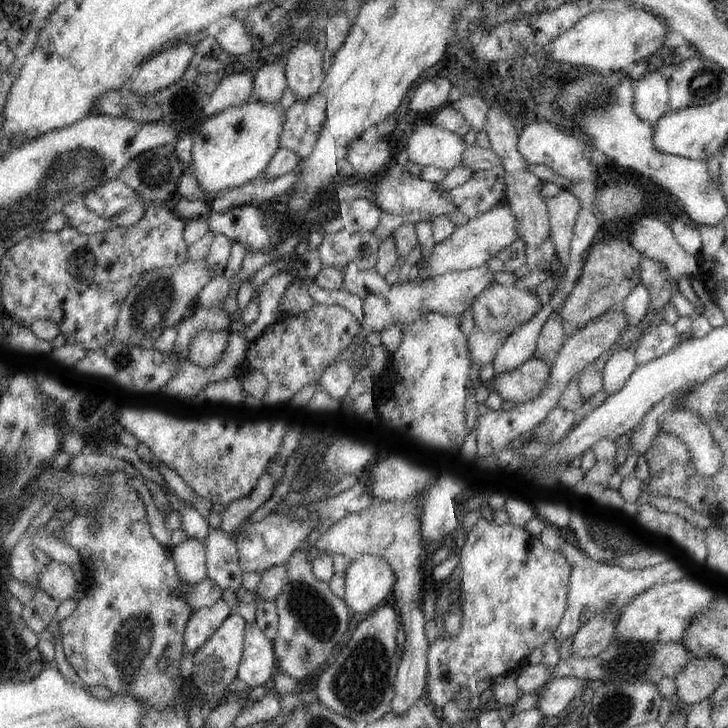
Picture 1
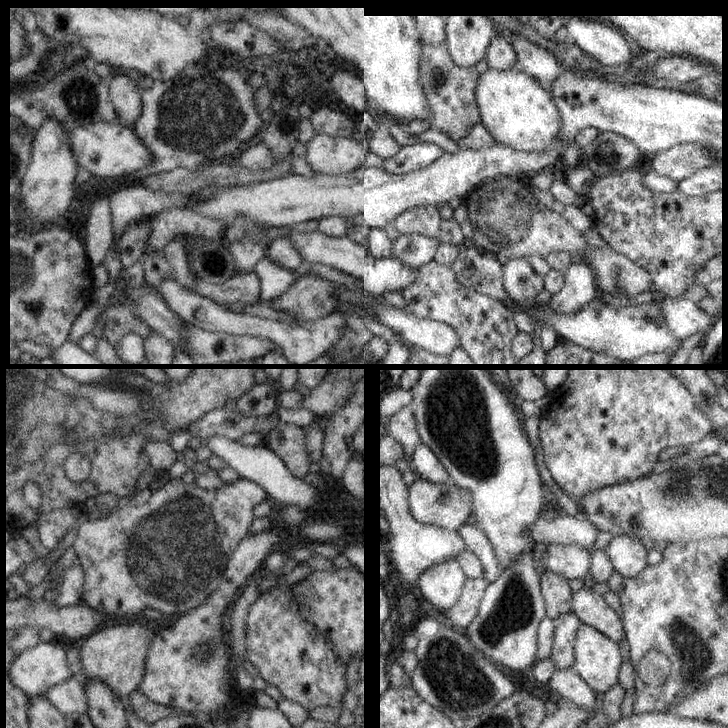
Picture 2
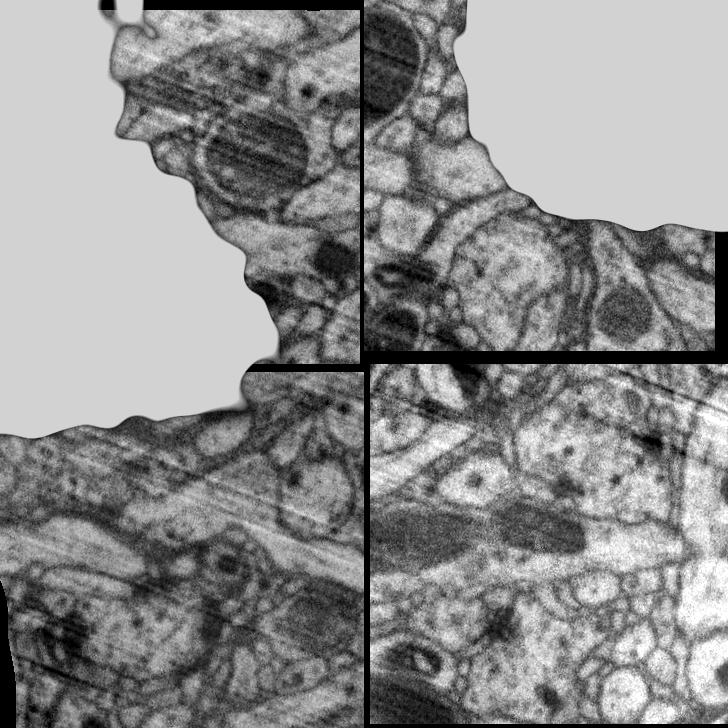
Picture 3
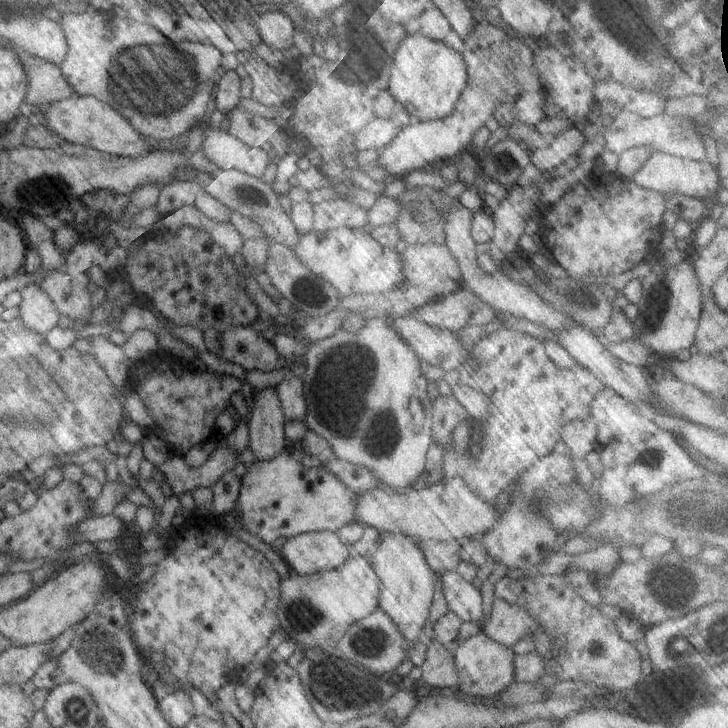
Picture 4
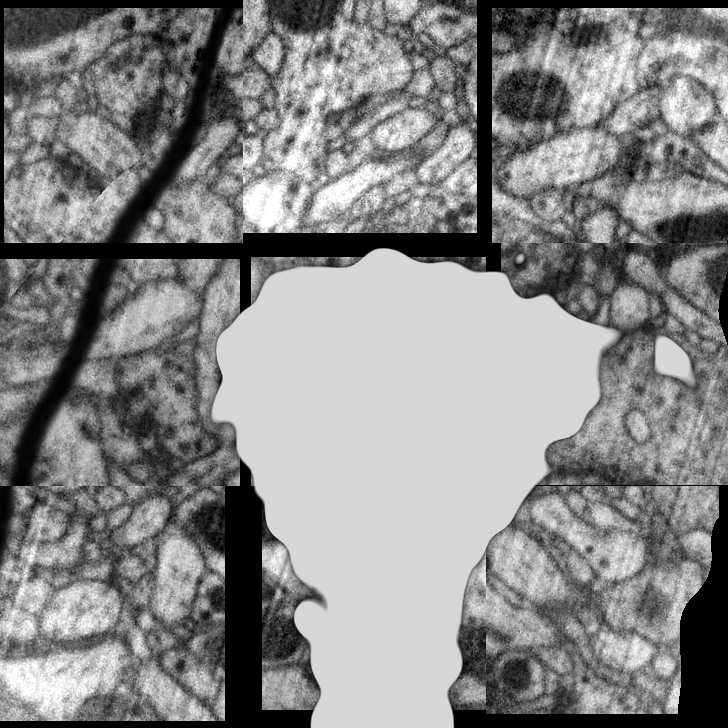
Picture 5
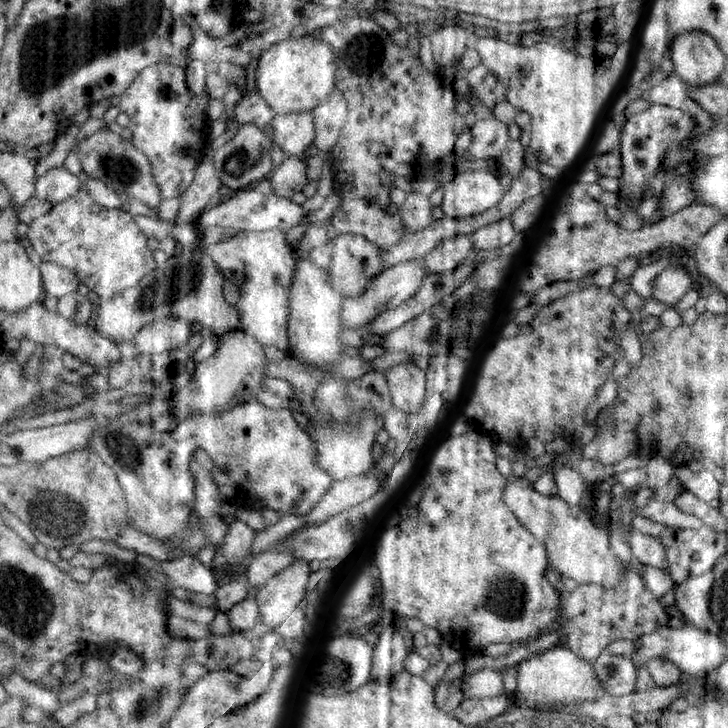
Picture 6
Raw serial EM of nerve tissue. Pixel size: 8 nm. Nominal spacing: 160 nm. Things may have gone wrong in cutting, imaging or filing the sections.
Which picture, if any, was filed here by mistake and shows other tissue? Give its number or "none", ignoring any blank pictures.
none

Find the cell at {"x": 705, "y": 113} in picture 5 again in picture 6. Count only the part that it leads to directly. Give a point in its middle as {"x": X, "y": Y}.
{"x": 696, "y": 56}

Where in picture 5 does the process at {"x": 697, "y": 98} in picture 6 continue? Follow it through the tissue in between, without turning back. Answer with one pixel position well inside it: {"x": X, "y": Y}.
{"x": 716, "y": 141}

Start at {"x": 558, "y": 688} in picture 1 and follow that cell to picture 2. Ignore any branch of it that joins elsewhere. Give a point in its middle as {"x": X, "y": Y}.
{"x": 266, "y": 726}

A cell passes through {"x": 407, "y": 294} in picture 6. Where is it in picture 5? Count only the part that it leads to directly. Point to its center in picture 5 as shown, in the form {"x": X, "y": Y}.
{"x": 334, "y": 200}

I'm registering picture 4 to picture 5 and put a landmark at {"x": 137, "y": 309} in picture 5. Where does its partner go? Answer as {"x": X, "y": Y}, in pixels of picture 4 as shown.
{"x": 478, "y": 348}

